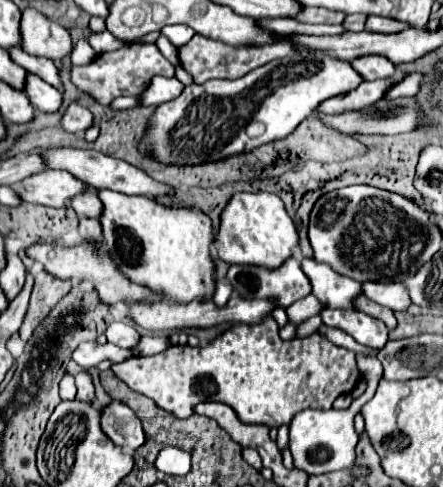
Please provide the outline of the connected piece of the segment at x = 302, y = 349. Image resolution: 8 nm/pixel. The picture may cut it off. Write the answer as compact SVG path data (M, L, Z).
M267 318L267 322L261 322L259 326L237 324L203 348L169 346L165 352L157 356L131 356L127 362L111 366L111 370L131 390L149 396L151 400L155 400L157 406L175 414L177 418L189 418L199 402L217 400L231 406L239 414L241 422L265 424L269 428L289 426L289 422L297 412L311 408L311 402L313 408L317 410L329 410L335 398L345 394L345 384L347 392L351 392L361 380L361 372L357 370L357 360L351 350L331 344L319 332L307 338L293 338L283 342L279 338L279 328L273 318Z

